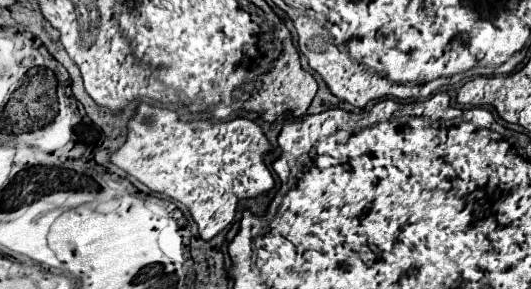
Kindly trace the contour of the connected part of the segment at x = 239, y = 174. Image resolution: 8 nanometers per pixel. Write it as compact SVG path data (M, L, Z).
M138 103L128 121L128 139L112 153L110 161L152 192L184 203L198 225L200 237L210 241L234 221L240 201L268 195L274 189L276 181L264 163L270 151L272 145L256 121L242 117L217 122L208 117L182 121L176 111Z

